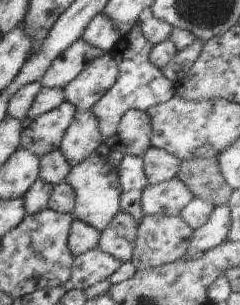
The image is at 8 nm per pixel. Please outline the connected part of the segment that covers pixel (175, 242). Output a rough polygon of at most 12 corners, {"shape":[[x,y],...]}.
{"shape":[[146,215],[130,261],[149,270],[182,259],[194,232],[181,217]]}

